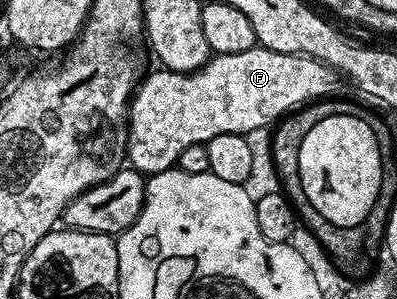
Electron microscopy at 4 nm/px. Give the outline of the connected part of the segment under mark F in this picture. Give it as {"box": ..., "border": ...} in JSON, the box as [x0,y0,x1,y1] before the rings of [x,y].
{"box":[126,45,345,177],"border":[[[258,45],[245,49],[245,53],[212,54],[204,67],[189,73],[158,70],[142,76],[132,94],[127,116],[126,162],[144,177],[172,170],[178,164],[181,152],[189,149],[189,145],[207,144],[213,137],[221,137],[221,133],[247,135],[262,127],[270,128],[300,105],[326,100],[336,94],[334,91],[345,87],[338,71],[313,57],[286,55]]]}

